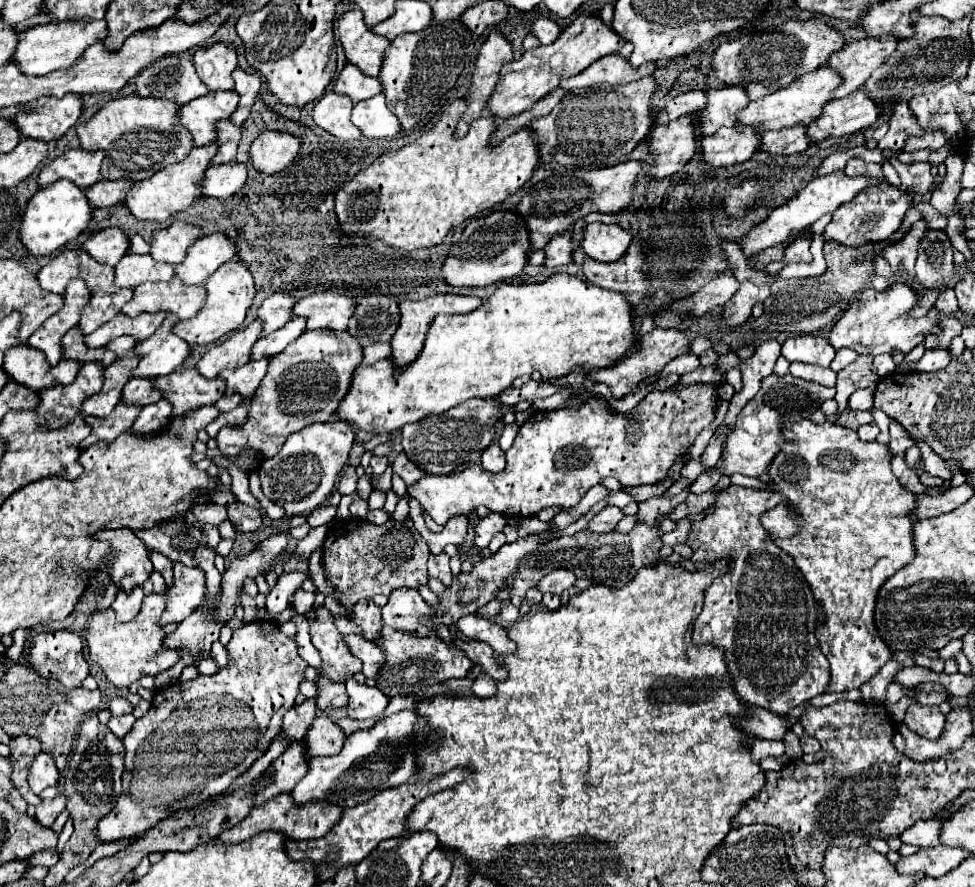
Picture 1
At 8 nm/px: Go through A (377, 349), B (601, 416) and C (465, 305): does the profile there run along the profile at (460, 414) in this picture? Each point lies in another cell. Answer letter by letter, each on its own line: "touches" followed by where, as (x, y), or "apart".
A: apart
B: touches (454, 471)
C: apart

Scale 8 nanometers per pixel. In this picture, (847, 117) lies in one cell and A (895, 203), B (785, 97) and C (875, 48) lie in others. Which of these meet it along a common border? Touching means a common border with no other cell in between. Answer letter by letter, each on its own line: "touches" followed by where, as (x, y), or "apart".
A: apart
B: touches (821, 112)
C: touches (847, 95)

